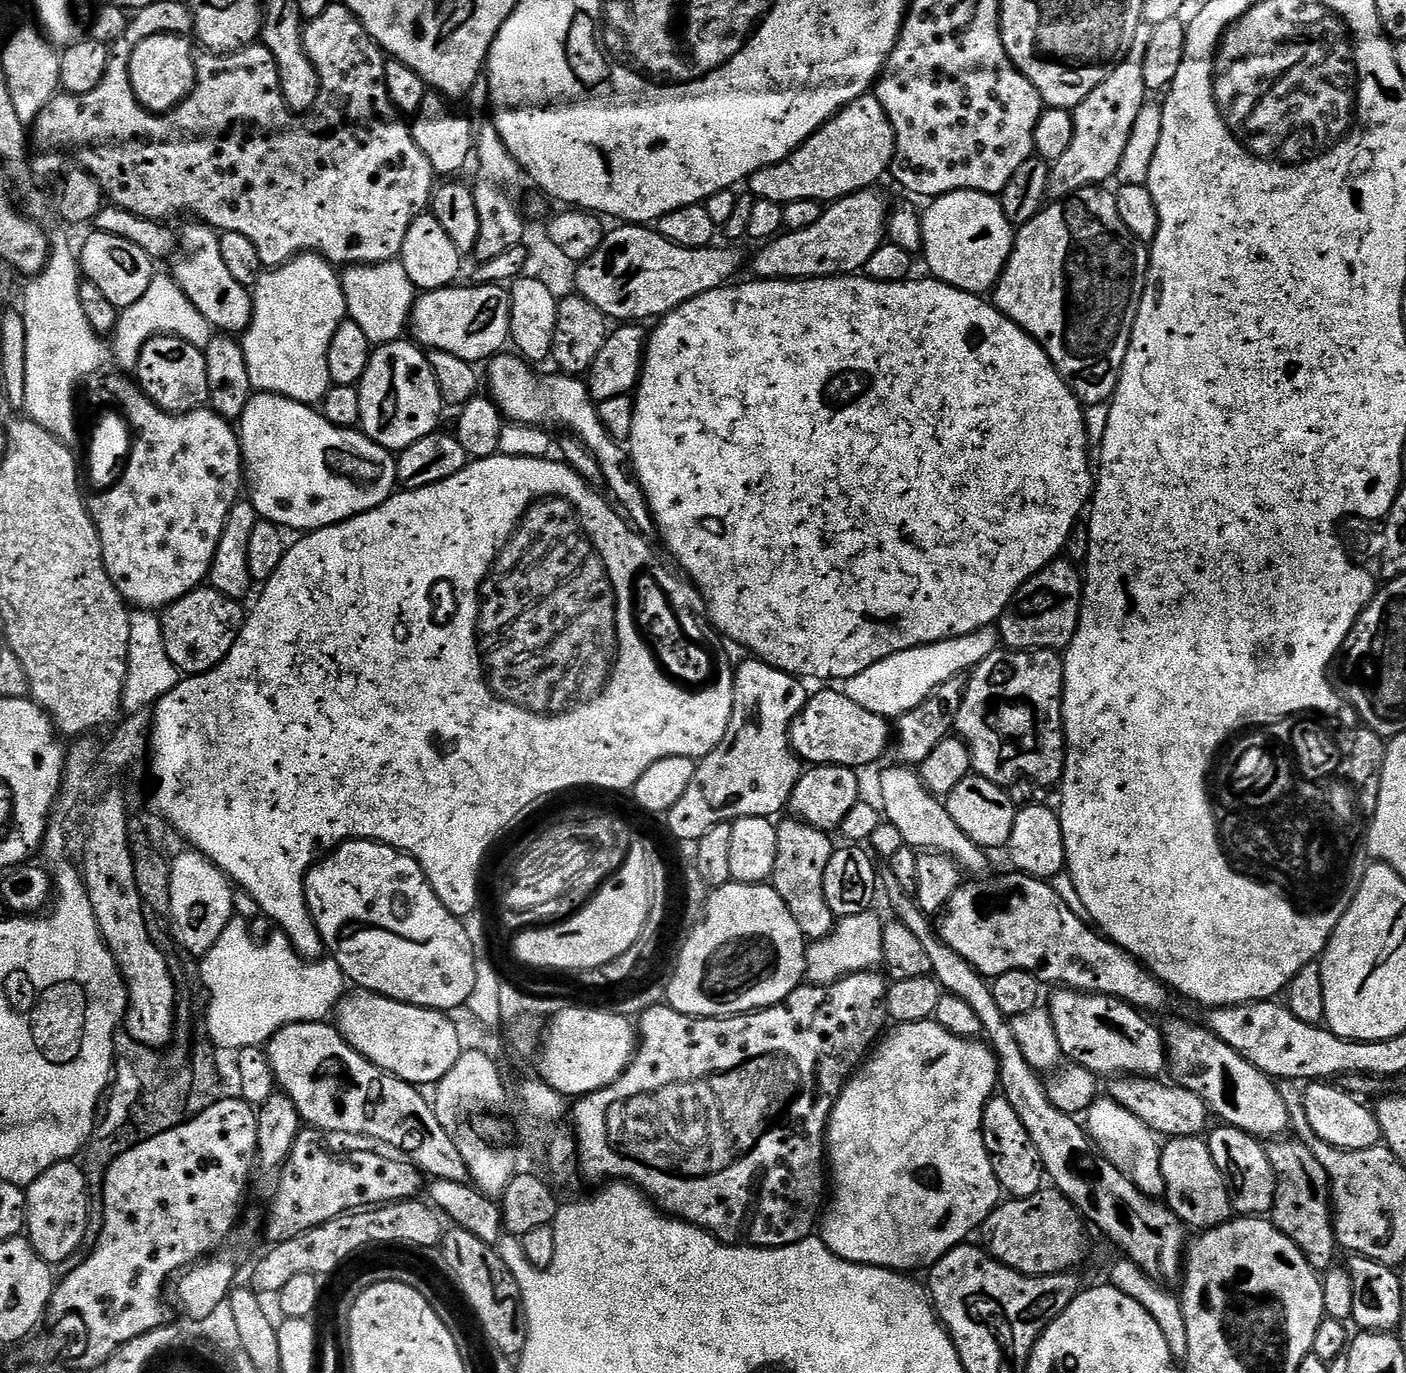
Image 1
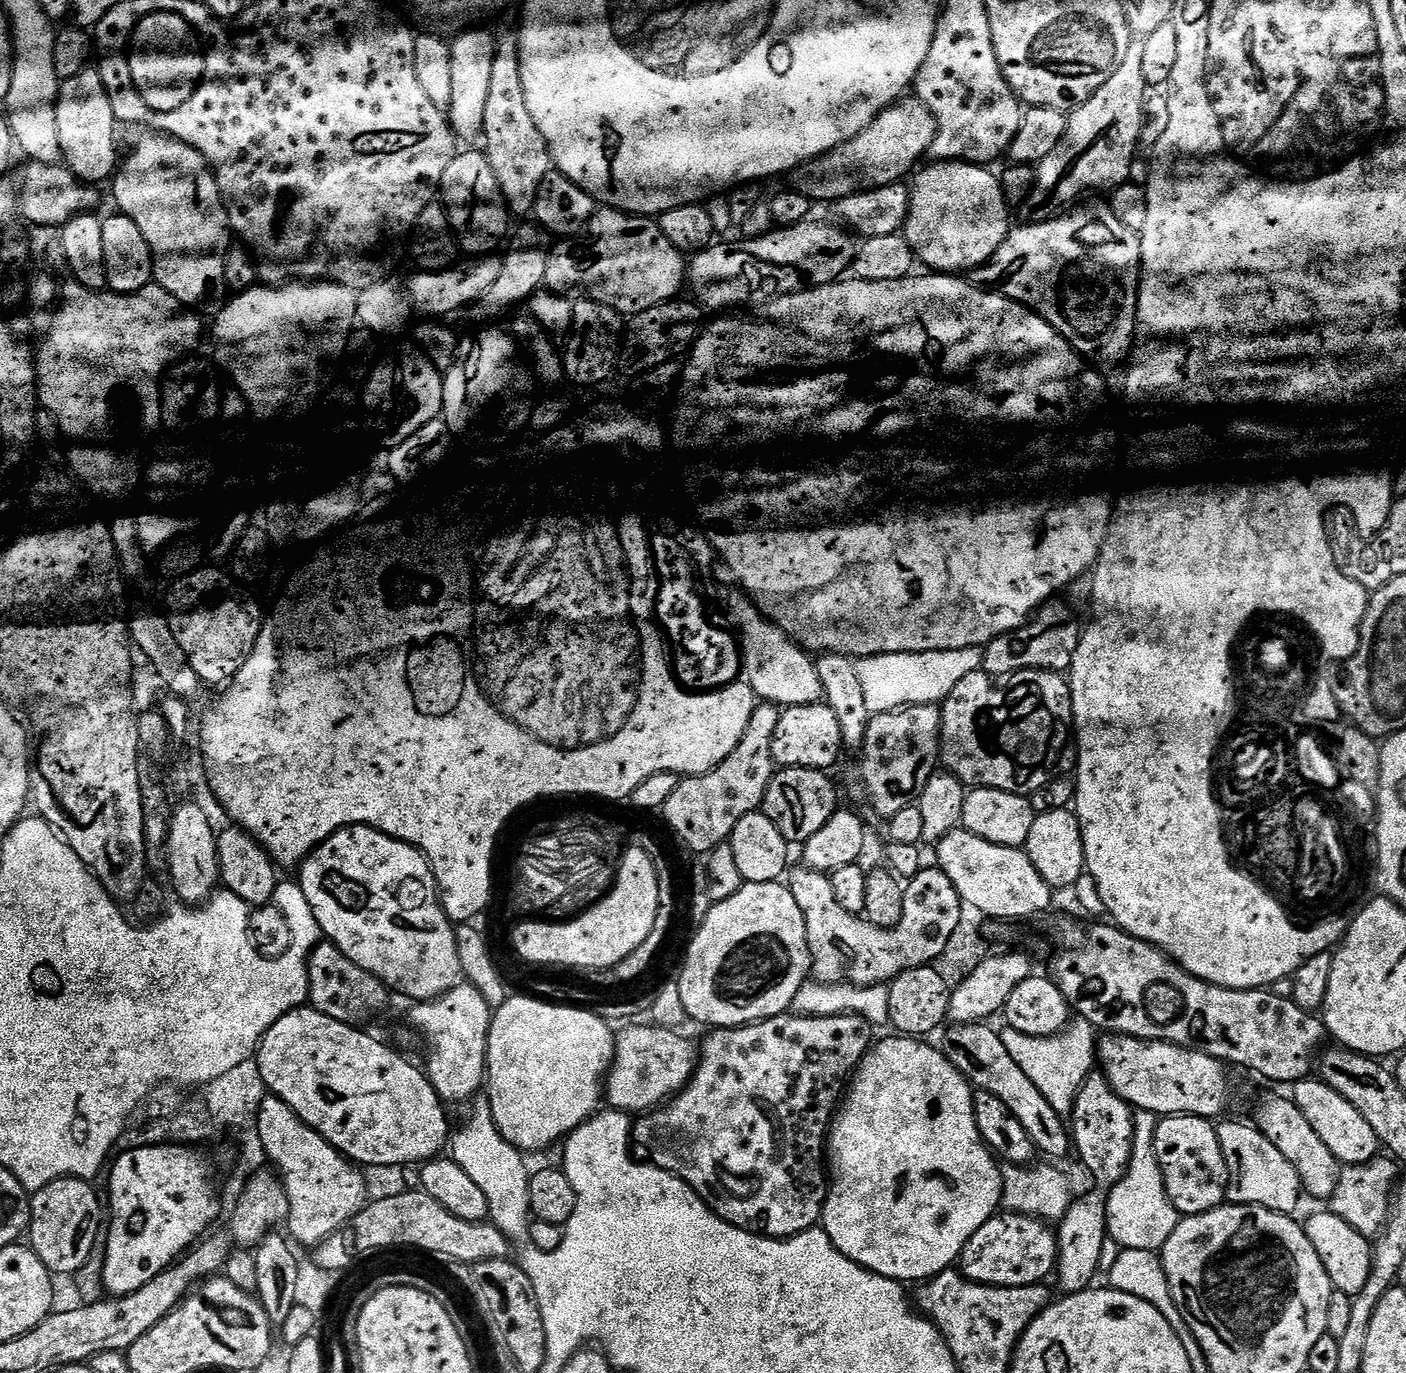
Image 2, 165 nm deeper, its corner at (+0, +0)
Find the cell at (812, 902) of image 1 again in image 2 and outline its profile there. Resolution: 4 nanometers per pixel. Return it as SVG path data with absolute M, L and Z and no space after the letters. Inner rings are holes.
M925 866L913 880L907 881L902 922L898 922L896 928L879 928L865 920L863 915L842 910L838 898L834 898L834 886L829 877L810 867L799 867L793 867L787 873L786 883L790 894L794 894L794 902L798 902L798 910L802 910L802 918L806 918L806 942L812 955L811 975L821 984L887 985L900 972L931 965L959 926L960 895L954 890L954 882L950 882L938 866Z

